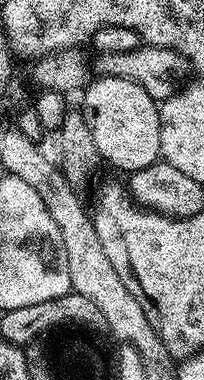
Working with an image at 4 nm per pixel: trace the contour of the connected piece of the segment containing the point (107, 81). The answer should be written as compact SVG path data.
M97 75L83 89L83 96L86 126L90 126L90 135L94 137L94 146L103 163L113 164L124 174L131 174L161 159L160 109L157 100L150 98L142 86L126 82L126 78Z

